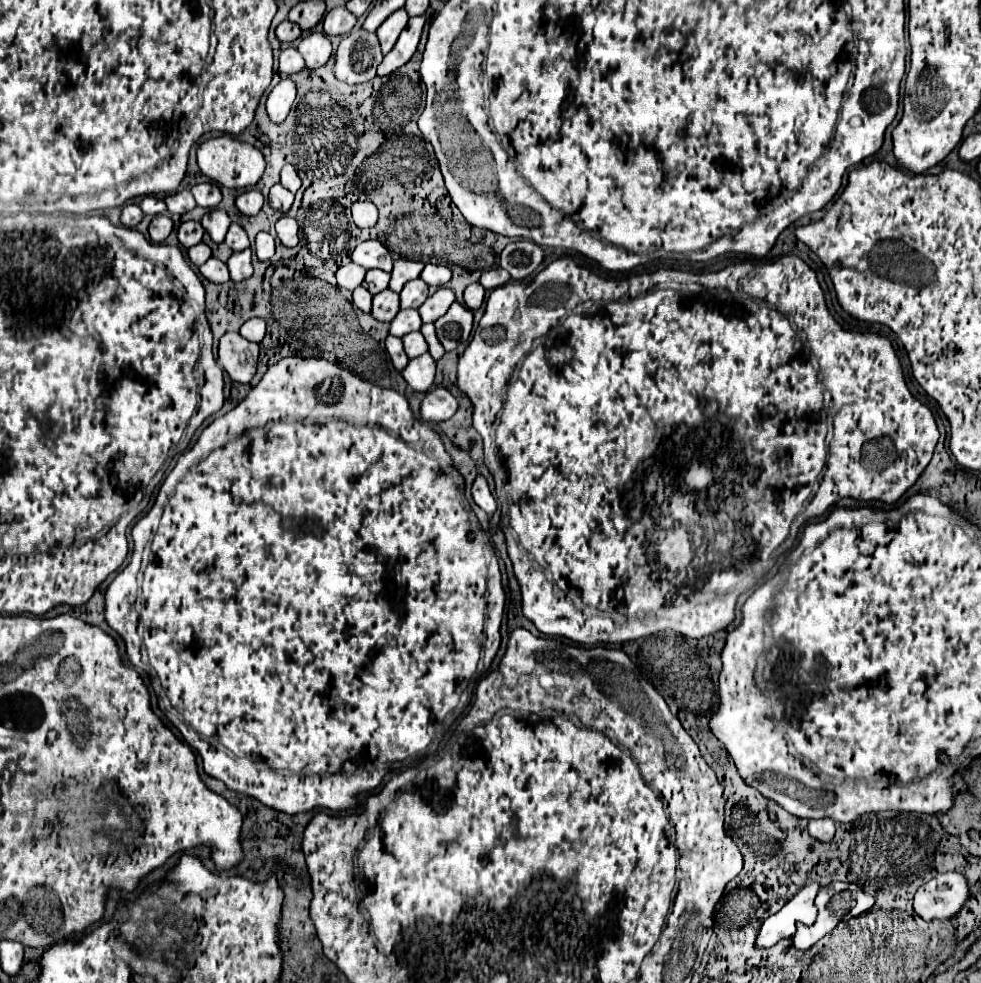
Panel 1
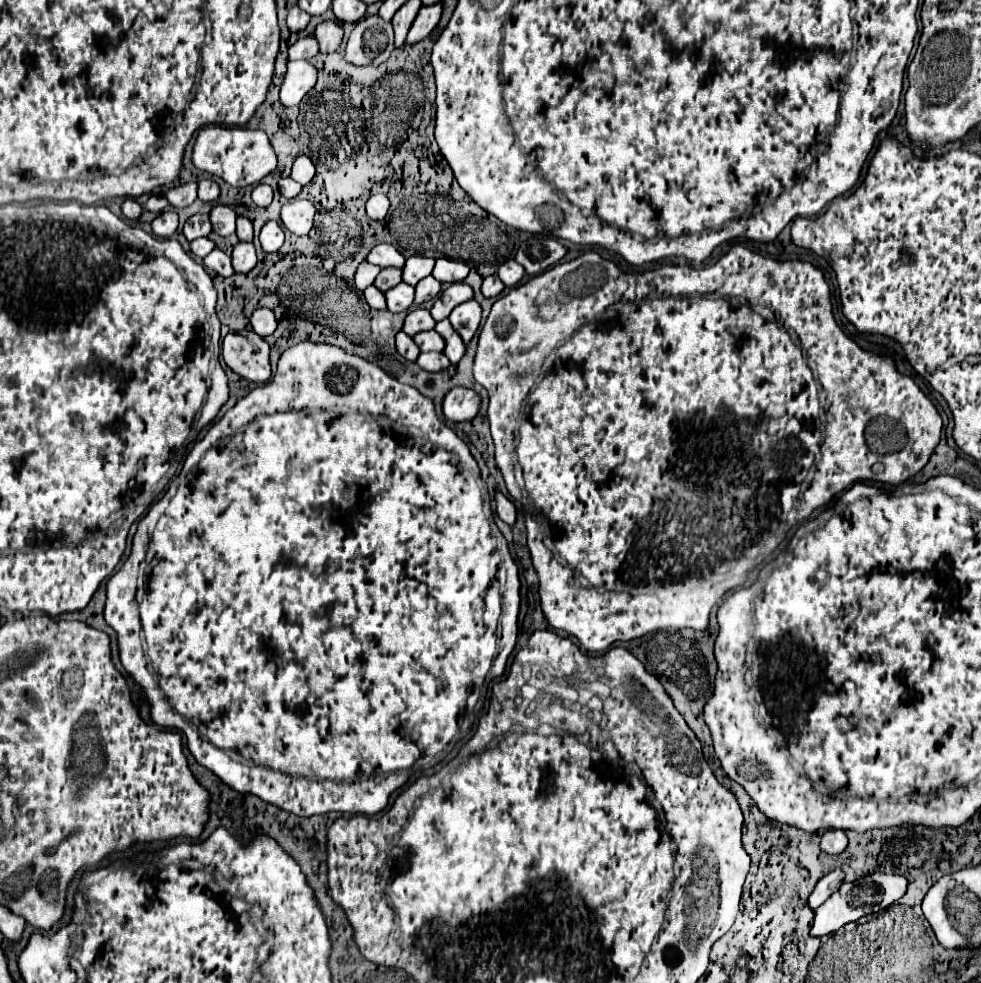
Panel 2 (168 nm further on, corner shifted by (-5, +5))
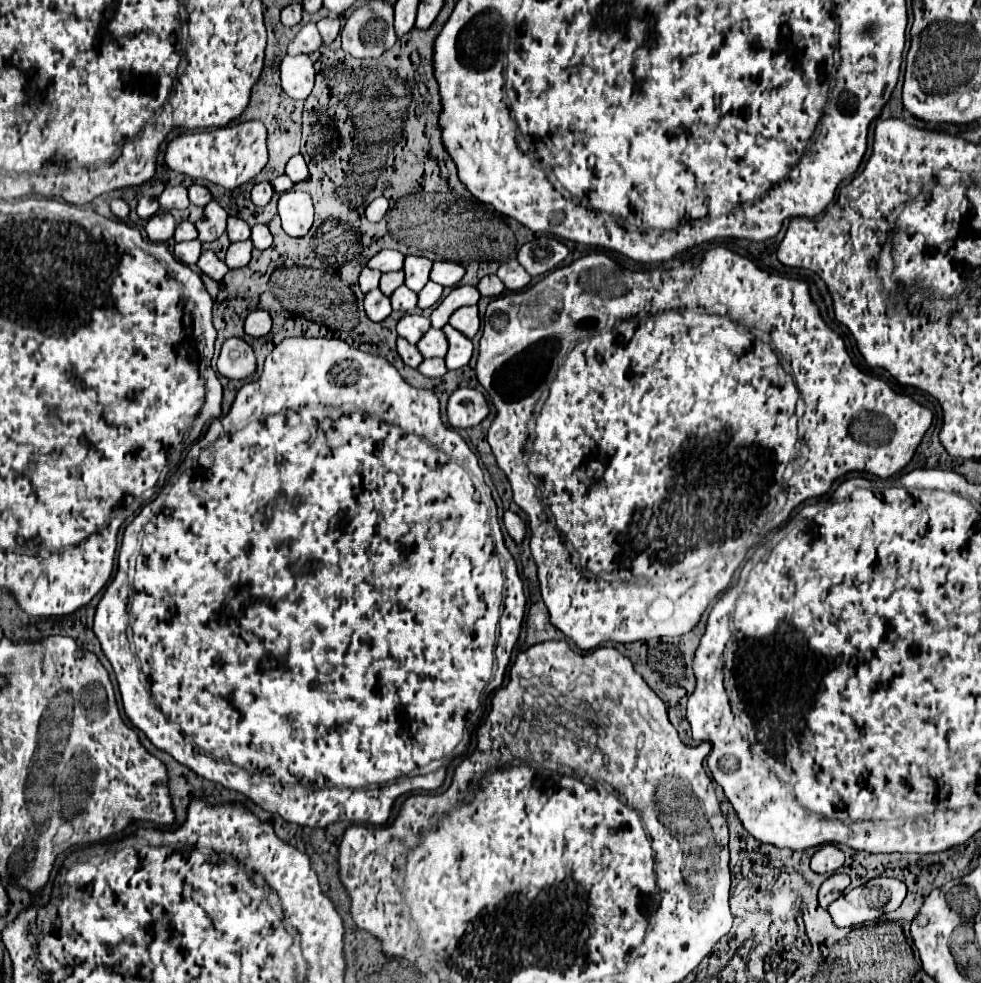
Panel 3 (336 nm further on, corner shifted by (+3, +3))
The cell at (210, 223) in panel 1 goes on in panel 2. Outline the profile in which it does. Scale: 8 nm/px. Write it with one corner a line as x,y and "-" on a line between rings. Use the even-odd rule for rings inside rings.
216,204
210,210
210,222
212,222
212,230
220,236
230,236
234,234
234,222
236,222
236,212
230,206
222,206

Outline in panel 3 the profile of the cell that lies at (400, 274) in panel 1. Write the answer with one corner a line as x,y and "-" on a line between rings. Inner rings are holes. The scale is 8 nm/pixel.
406,256
404,260
404,284
412,290
412,292
420,292
424,288
424,284
428,282
428,274
432,268
432,260
422,258
422,256

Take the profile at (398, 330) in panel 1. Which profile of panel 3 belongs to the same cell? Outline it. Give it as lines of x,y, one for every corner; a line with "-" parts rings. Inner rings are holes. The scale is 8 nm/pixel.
406,314
398,322
398,336
406,338
410,344
416,344
430,330
430,320
420,314

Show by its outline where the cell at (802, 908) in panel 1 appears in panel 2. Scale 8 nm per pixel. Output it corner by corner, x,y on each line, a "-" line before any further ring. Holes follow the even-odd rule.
834,870
834,872
826,874
826,876
816,884
814,892
810,894
810,900
808,900
810,908
816,910
820,904
824,904
824,902
840,888
842,882
844,882
844,870

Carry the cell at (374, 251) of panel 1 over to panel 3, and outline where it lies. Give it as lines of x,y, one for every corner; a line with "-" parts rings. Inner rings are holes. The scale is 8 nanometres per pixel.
380,250
376,256
368,260
366,266
376,268
380,272
394,272
394,270
402,270
402,264
404,264
404,254
396,250

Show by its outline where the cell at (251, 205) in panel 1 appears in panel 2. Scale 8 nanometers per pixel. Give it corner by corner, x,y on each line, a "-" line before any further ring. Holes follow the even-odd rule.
258,184
254,190
252,190
252,200
258,204
258,206
270,206
272,202
272,188
268,184

